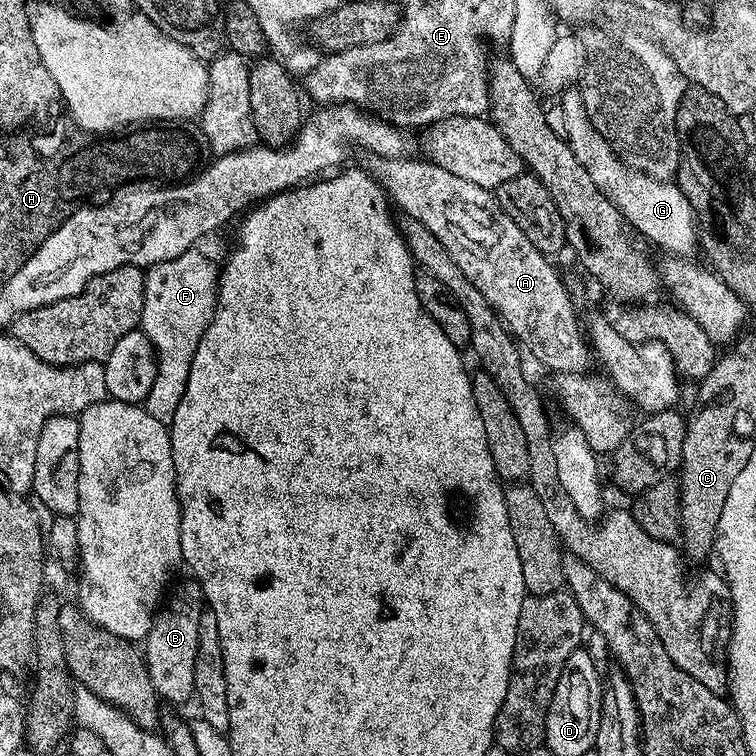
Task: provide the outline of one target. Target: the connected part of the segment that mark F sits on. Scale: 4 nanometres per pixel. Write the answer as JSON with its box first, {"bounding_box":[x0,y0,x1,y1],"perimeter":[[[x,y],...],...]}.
{"bounding_box":[139,250,218,421],"perimeter":[[[200,250],[183,252],[178,258],[164,260],[147,269],[144,277],[144,301],[139,331],[150,338],[156,352],[154,386],[142,402],[142,407],[154,418],[171,421],[182,394],[186,394],[186,378],[190,378],[190,362],[194,362],[194,350],[202,342],[202,334],[210,326],[216,313],[218,268],[211,264]]]}

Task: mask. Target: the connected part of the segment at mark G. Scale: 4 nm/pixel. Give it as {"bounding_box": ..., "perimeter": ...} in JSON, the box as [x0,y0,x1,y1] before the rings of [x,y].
{"bounding_box":[558,86,698,257],"perimeter":[[[569,86],[559,93],[558,107],[566,118],[564,136],[570,150],[574,150],[574,158],[578,158],[582,166],[586,166],[586,174],[590,174],[594,186],[598,186],[598,190],[606,194],[606,198],[610,198],[612,205],[624,215],[625,221],[641,237],[644,235],[650,243],[665,248],[673,257],[691,257],[692,248],[694,252],[698,244],[698,221],[686,194],[682,194],[680,185],[648,176],[639,168],[625,164],[612,144],[590,122],[584,105],[584,94],[579,87]]]}

